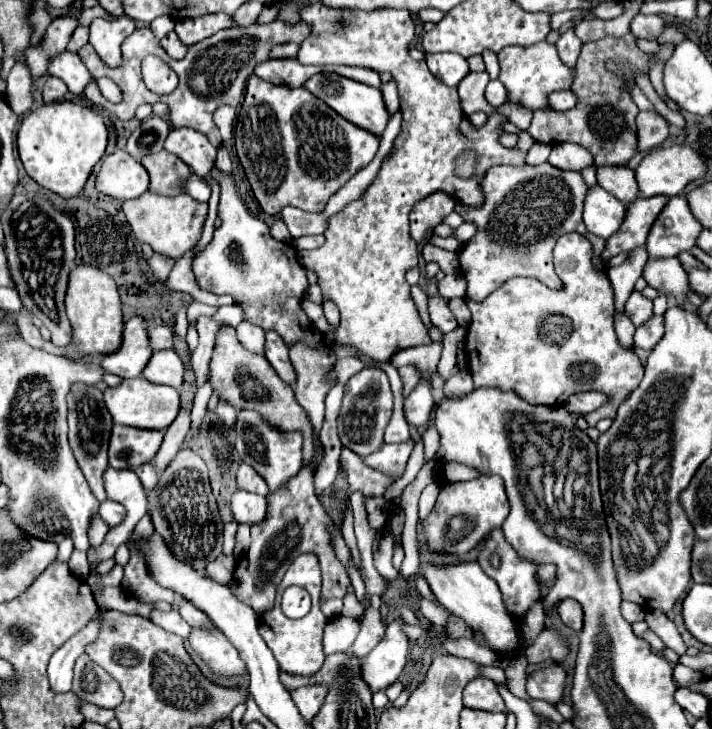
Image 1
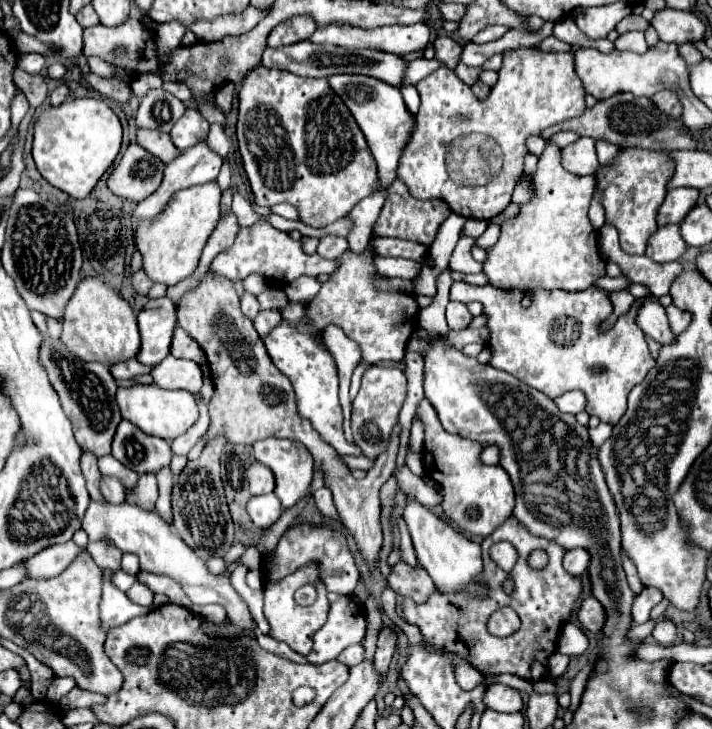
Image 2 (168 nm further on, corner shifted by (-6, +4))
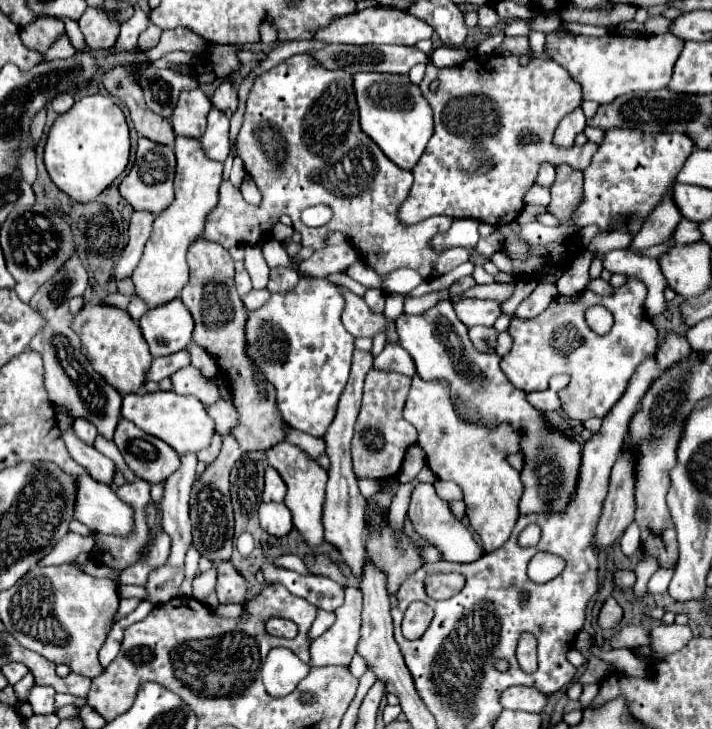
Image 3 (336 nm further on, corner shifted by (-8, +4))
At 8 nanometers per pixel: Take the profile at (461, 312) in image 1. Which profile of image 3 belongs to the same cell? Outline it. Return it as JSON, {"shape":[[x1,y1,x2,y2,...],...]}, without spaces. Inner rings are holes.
{"shape":[[490,283,490,285,476,285,474,289,468,289,464,297,476,297,476,299,494,299,504,303,514,293,514,283]]}

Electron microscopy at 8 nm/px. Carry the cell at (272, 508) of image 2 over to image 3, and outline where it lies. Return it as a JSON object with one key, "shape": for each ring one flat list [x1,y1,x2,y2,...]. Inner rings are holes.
{"shape":[[262,503,258,509,260,525,276,537,282,537,292,531,292,515,284,503]]}

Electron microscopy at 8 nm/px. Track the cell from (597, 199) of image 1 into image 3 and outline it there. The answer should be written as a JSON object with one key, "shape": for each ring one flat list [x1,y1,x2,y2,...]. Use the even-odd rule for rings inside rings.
{"shape":[[614,249,604,255,604,269,610,273,622,273,626,277,640,277,648,289,646,297,646,311,650,317,656,317,664,311,664,289,668,283,664,281,664,275,660,271,658,259,652,259,648,255,642,255,636,249]]}

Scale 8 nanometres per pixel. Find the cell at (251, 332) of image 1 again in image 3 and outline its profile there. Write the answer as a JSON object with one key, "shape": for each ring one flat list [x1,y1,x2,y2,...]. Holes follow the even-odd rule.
{"shape":[[246,271,236,273,236,289,238,289,240,297,244,297,244,295,248,295,248,291,252,291,252,283,250,283,250,277]]}

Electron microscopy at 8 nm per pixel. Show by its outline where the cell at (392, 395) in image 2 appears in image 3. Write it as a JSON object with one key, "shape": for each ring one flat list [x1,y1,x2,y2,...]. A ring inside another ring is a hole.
{"shape":[[370,369,364,381,364,397,360,415,354,427,352,439,352,461,356,477,374,477,374,479,392,479,398,475,402,467,404,453,410,445,416,443,416,429,404,421,402,407,410,389,410,377,394,373]]}

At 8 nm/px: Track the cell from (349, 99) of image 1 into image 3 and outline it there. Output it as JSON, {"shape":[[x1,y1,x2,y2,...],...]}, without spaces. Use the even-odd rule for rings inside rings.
{"shape":[[356,73,354,93,360,109,362,131,402,169,412,169,426,149,432,137,432,109,420,93,420,87,412,85,406,75,384,73]]}

